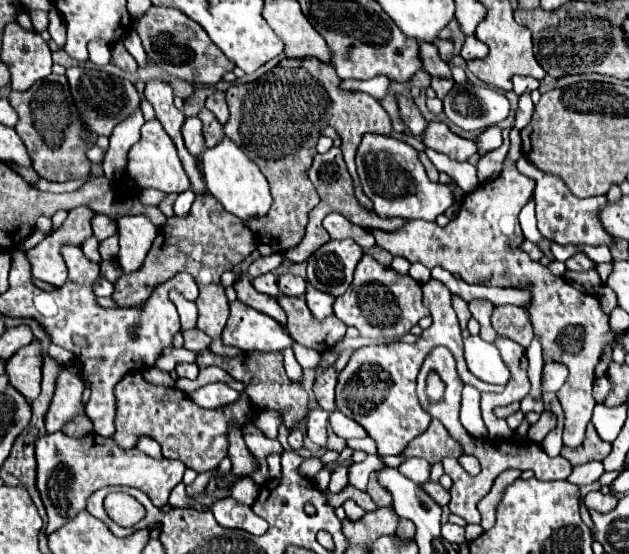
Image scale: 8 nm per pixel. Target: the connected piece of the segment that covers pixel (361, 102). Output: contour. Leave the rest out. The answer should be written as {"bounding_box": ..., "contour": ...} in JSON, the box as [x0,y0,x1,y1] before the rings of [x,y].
{"bounding_box":[225,57,425,253],"contour":[[[283,57],[281,63],[267,71],[253,83],[231,85],[227,91],[229,121],[225,123],[225,135],[237,143],[247,157],[261,169],[271,185],[273,207],[267,217],[247,221],[259,243],[273,247],[277,253],[295,247],[305,233],[307,211],[319,203],[319,195],[309,181],[309,167],[317,155],[317,139],[321,137],[321,125],[337,127],[341,137],[341,151],[347,169],[355,181],[355,197],[371,209],[371,201],[361,193],[356,171],[355,156],[361,137],[365,133],[379,133],[399,138],[417,151],[425,151],[423,142],[404,133],[391,129],[391,117],[375,97],[361,91],[341,89],[341,79],[333,63],[323,63],[317,57]]]}

